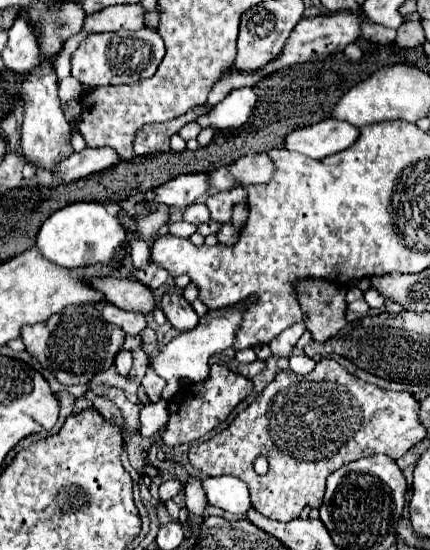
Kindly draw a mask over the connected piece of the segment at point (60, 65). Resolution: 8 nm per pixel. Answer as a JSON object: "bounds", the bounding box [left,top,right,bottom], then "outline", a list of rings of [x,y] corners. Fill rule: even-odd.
{"bounds":[55,30,87,78],"outline":[[[81,30],[81,34],[79,34],[79,36],[73,36],[73,38],[63,46],[61,54],[55,58],[55,72],[57,72],[59,78],[67,78],[67,76],[71,74],[71,54],[73,54],[73,50],[77,48],[79,40],[83,40],[85,36],[87,36],[87,34]]]}

